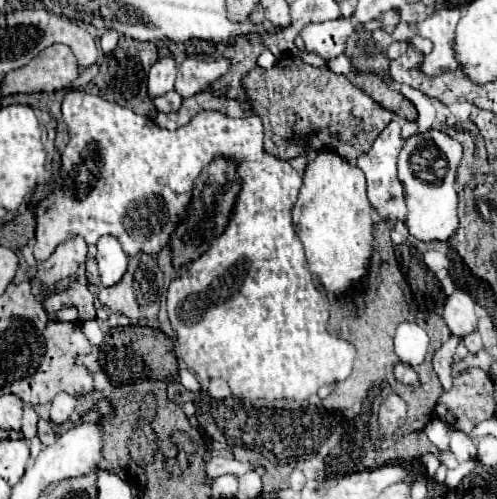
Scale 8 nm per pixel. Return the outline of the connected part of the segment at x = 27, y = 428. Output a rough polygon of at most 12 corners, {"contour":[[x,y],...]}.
{"contour":[[24,406],[22,432],[30,440],[36,436],[38,414]]}

